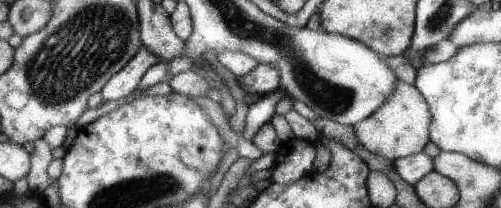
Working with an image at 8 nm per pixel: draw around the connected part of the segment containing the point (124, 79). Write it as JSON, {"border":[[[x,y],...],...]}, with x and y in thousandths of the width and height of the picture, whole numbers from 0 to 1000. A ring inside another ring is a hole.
{"border":[[[281,221],[273,260],[198,438],[206,457],[208,490],[265,447],[275,423],[275,399],[291,337],[315,298],[319,293],[307,260]]]}

